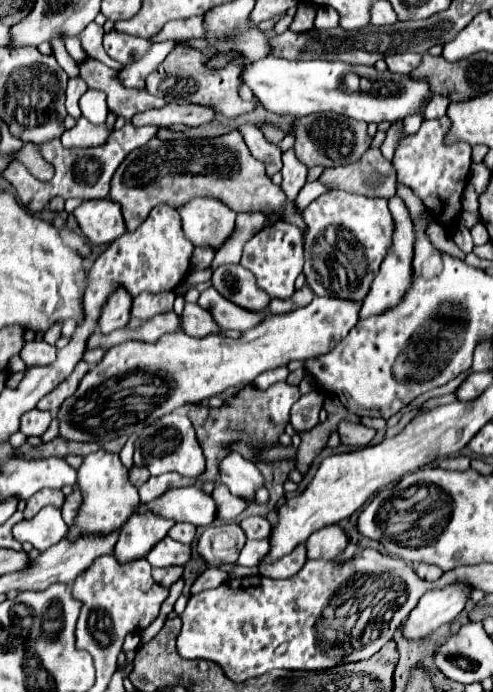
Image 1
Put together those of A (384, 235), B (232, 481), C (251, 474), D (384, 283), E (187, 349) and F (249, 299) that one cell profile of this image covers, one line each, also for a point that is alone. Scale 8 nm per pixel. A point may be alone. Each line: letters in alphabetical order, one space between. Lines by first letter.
A
B C
D
E
F

